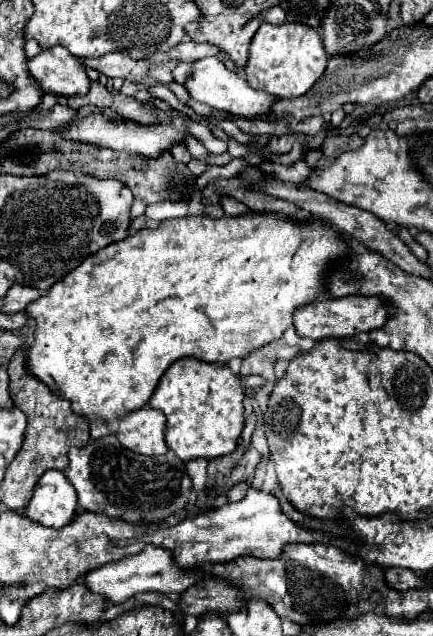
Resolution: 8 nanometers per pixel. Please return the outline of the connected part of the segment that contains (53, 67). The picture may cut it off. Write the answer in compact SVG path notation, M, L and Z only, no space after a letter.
M63 47L43 49L37 57L29 59L29 71L45 93L53 95L87 95L89 77L85 65Z

